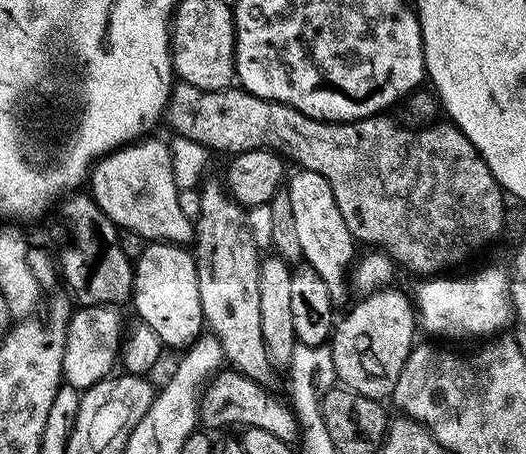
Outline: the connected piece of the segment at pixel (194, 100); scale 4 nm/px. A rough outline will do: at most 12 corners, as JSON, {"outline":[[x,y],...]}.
{"outline":[[172,85],[165,122],[333,188],[356,243],[439,276],[503,230],[450,121],[322,122]]}

